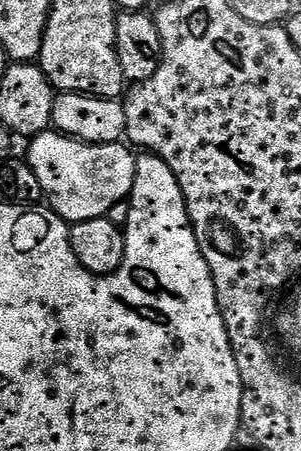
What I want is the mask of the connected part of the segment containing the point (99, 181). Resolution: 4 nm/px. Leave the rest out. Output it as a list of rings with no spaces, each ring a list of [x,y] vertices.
[[[54,129],[42,131],[30,143],[25,161],[37,176],[50,210],[66,219],[68,224],[104,218],[117,201],[130,196],[137,158],[130,146],[123,143],[82,143],[79,139],[60,135]]]

